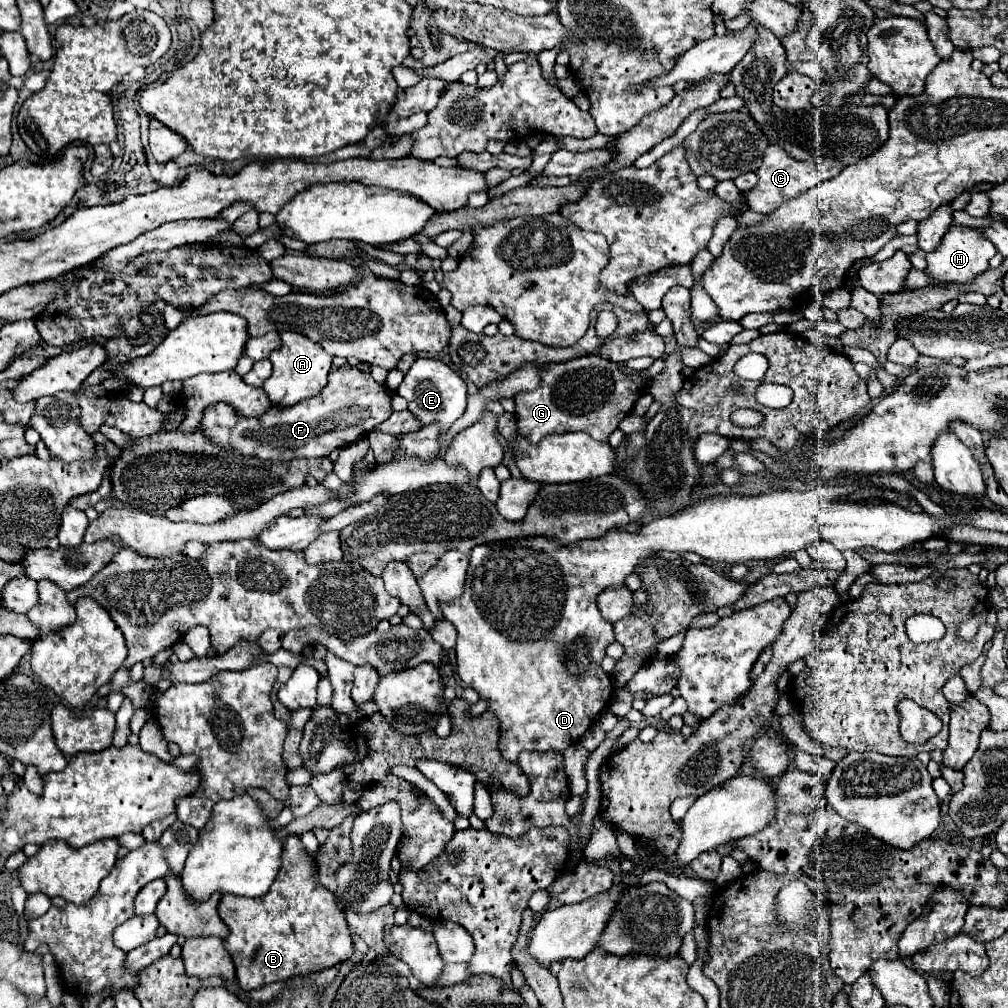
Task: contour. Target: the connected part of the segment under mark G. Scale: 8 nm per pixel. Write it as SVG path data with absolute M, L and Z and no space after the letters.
M581 356L569 362L549 364L549 368L545 368L541 374L541 384L537 390L521 392L515 396L517 430L519 434L523 434L525 438L533 442L539 442L547 434L563 434L563 432L575 432L575 430L587 432L591 438L599 442L607 442L609 434L617 430L617 424L633 410L639 396L647 390L647 382L649 378L645 378L643 374L637 374L637 376L625 374L615 362L603 360L599 356Z

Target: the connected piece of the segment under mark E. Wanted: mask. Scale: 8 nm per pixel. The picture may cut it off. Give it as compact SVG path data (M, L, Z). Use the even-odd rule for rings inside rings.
M417 358L409 372L405 374L403 382L399 384L397 394L409 400L409 410L421 420L421 426L439 422L443 430L449 430L449 426L465 412L467 406L467 386L463 378L441 360Z

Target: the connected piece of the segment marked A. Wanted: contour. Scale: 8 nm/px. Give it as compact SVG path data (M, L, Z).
M281 332L279 336L281 336L281 348L269 356L273 364L273 374L265 380L263 390L267 392L271 404L291 406L305 398L317 396L321 388L325 388L327 374L333 364L333 356L329 356L329 352L325 352L321 346L317 346L317 342L313 342L311 338L305 338L303 334Z

